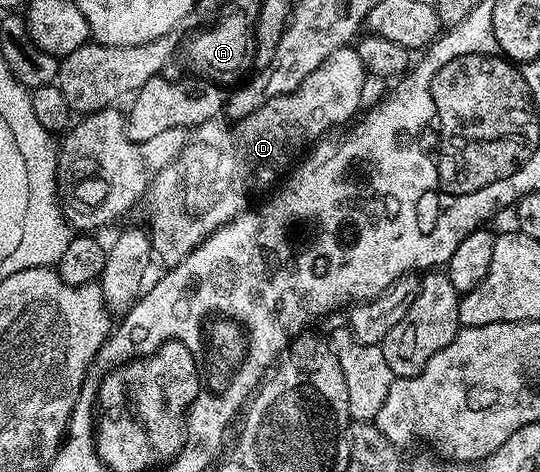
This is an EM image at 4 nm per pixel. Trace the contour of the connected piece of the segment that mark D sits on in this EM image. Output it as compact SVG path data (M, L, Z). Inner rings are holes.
M351 45L343 46L330 52L330 56L326 56L326 60L322 60L322 64L318 64L318 68L314 68L314 72L310 72L310 76L306 76L306 80L302 80L302 84L294 92L262 104L262 108L258 108L250 116L239 119L235 124L212 118L209 122L195 127L182 152L170 164L166 164L166 168L162 168L162 172L158 172L158 176L154 176L154 180L148 186L146 229L149 238L152 239L153 255L165 267L177 266L215 230L228 222L233 222L237 216L249 209L248 197L251 194L256 194L267 186L275 187L288 171L297 165L298 159L305 153L309 144L315 144L329 132L351 123L360 110L358 95L362 93L365 73L362 60L355 48Z

